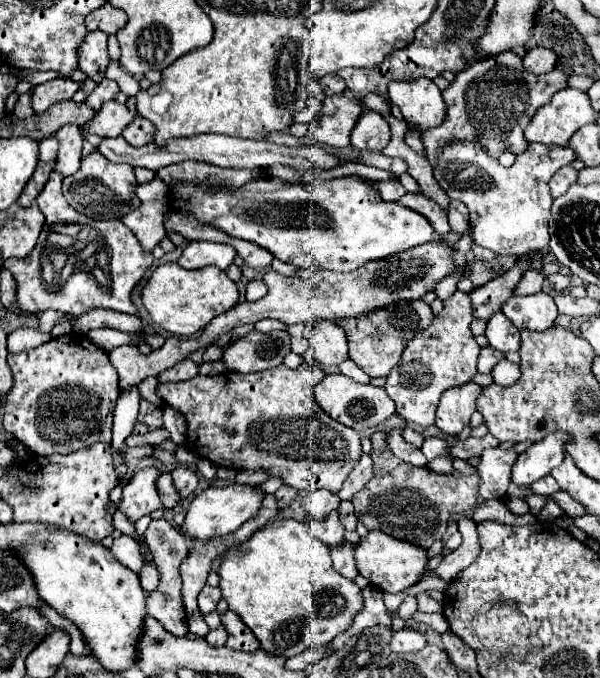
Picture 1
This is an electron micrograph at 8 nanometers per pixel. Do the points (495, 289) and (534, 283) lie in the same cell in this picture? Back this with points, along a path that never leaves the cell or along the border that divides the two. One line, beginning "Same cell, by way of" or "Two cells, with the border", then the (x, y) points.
Two cells, with the border (514, 295), (514, 288), (516, 288), (516, 286), (518, 285), (518, 282), (520, 281), (522, 274), (528, 269)

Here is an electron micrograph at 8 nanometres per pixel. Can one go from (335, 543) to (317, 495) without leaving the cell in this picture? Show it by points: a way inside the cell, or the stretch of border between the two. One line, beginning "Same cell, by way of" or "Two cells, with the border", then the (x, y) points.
Two cells, with the border (307, 523), (310, 523), (312, 520), (324, 521), (330, 515), (330, 512), (336, 511), (338, 509)

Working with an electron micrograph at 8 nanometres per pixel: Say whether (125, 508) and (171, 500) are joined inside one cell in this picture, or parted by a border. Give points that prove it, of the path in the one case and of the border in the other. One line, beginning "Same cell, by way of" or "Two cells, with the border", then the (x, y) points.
Two cells, with the border (162, 473), (160, 474), (160, 476), (158, 476), (158, 479), (155, 481), (155, 485), (163, 507)

